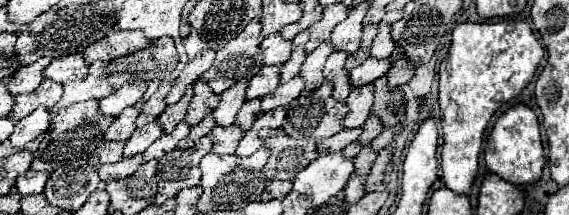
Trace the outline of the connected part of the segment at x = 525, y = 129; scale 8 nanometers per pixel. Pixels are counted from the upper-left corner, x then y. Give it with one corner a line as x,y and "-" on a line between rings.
517,103
499,115
499,119
491,129
491,145
495,149
485,149
485,163
489,171
497,173
505,181
513,181
515,185
535,183
541,177
545,163
541,129
539,129
539,119
529,105

